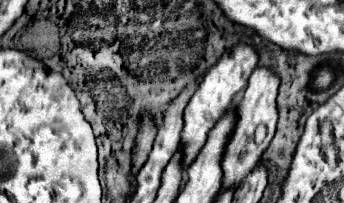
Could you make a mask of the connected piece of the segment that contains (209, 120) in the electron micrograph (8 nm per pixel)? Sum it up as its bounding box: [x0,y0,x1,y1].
[182,44,258,172]

